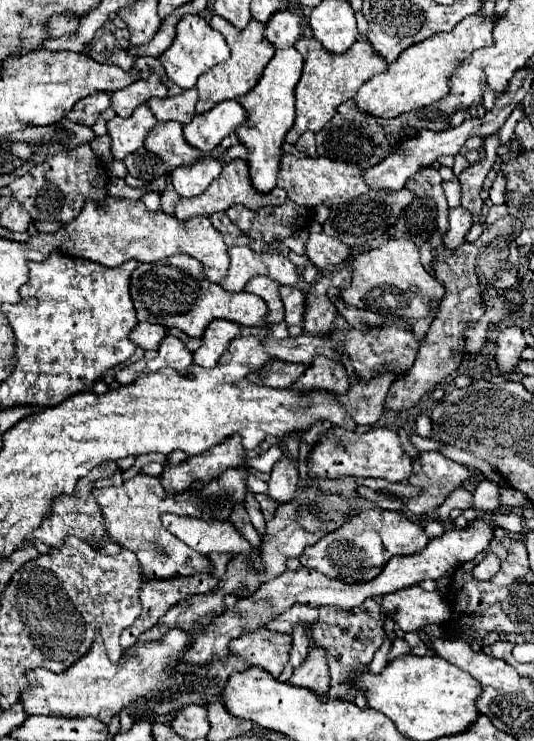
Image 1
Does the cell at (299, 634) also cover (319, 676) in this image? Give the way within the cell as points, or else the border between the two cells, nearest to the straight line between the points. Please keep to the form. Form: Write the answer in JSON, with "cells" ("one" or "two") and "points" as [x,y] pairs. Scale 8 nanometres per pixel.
{"cells":"two","points":[[294,669],[297,669],[298,667],[301,667],[304,664],[304,661],[306,660],[306,657],[309,653],[309,648],[311,648],[312,645]]}

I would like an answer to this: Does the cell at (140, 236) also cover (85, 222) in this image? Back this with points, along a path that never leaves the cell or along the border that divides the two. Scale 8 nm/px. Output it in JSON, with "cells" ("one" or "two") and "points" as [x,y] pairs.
{"cells":"one","points":[[124,233]]}

